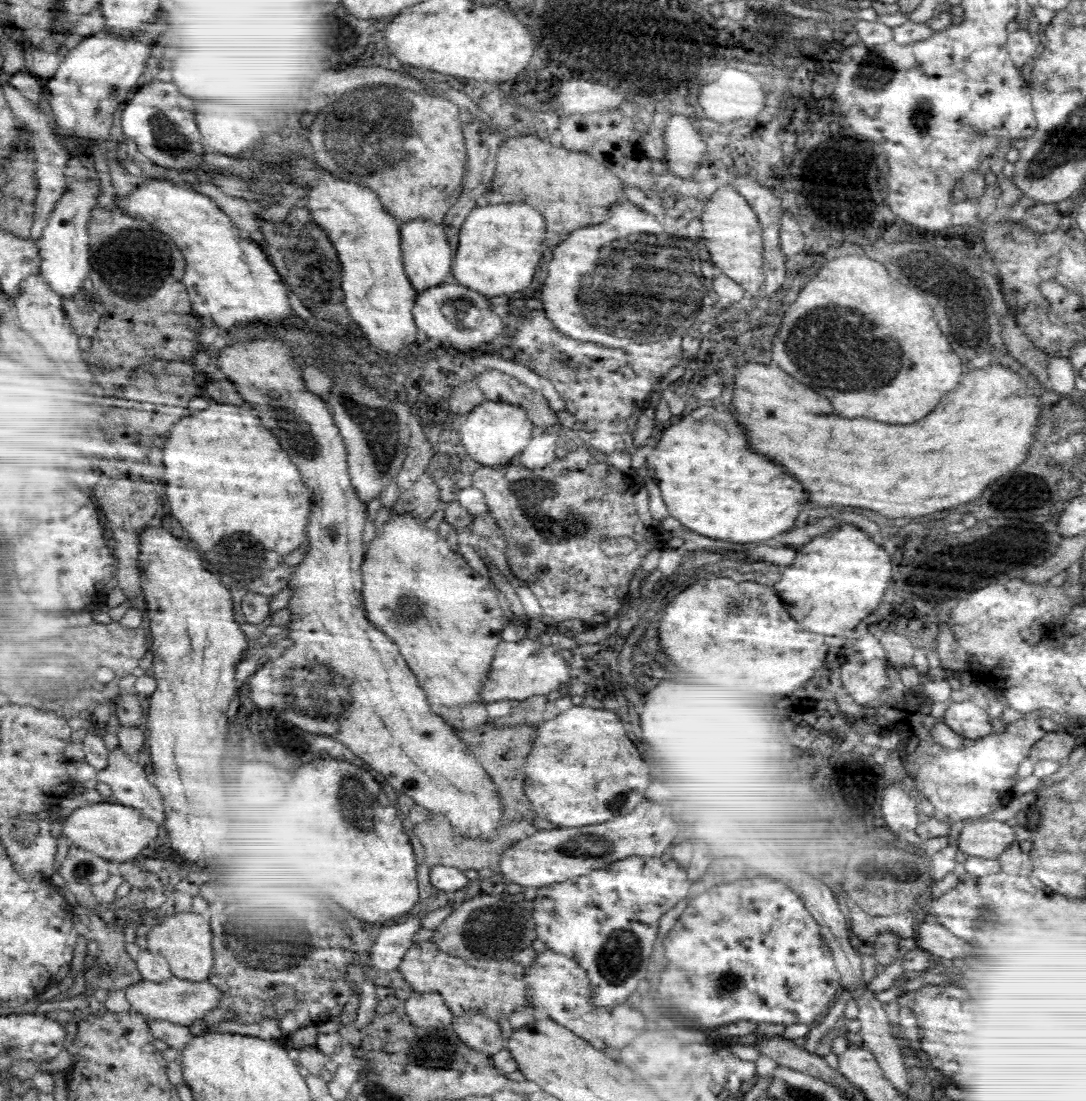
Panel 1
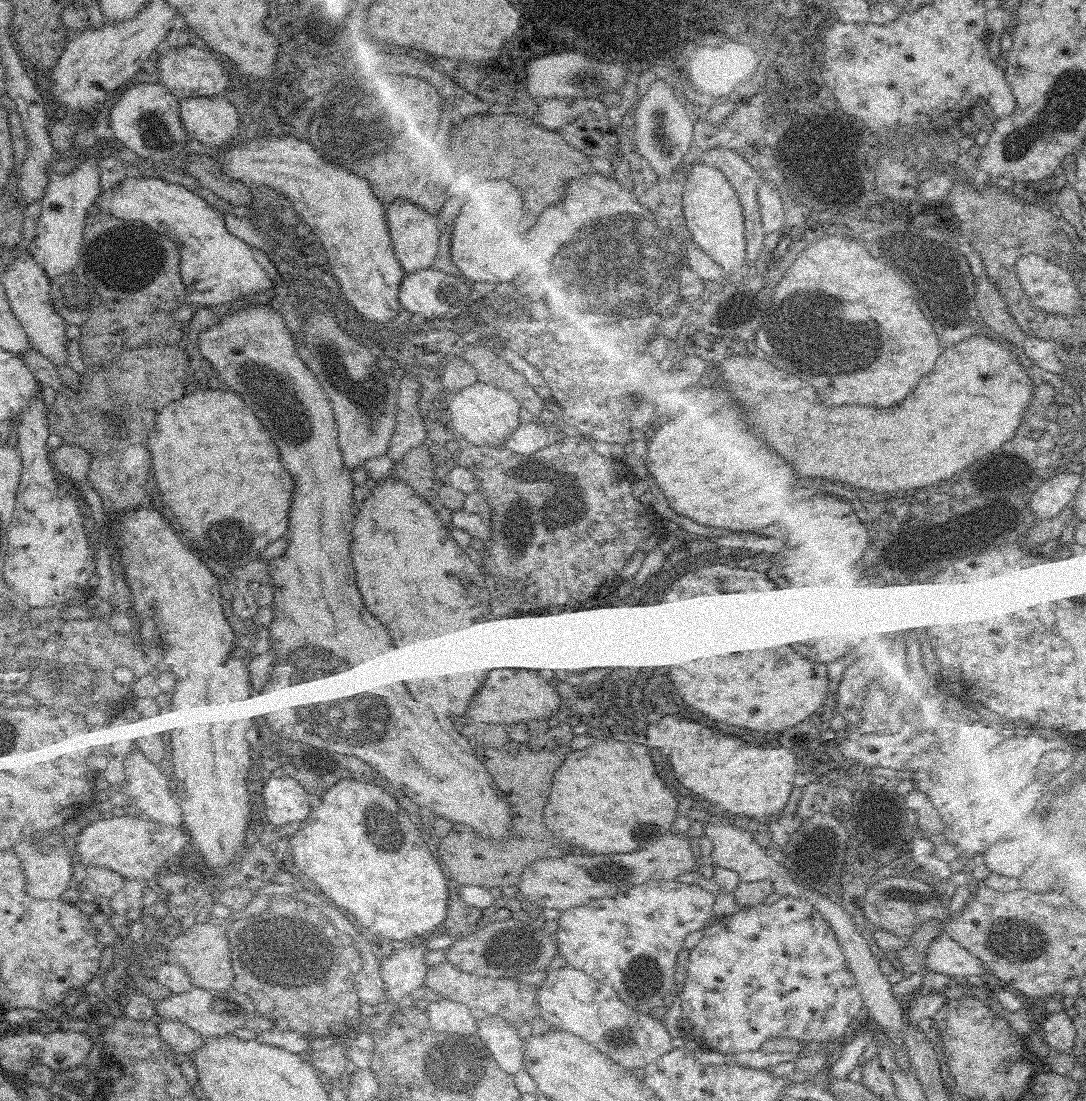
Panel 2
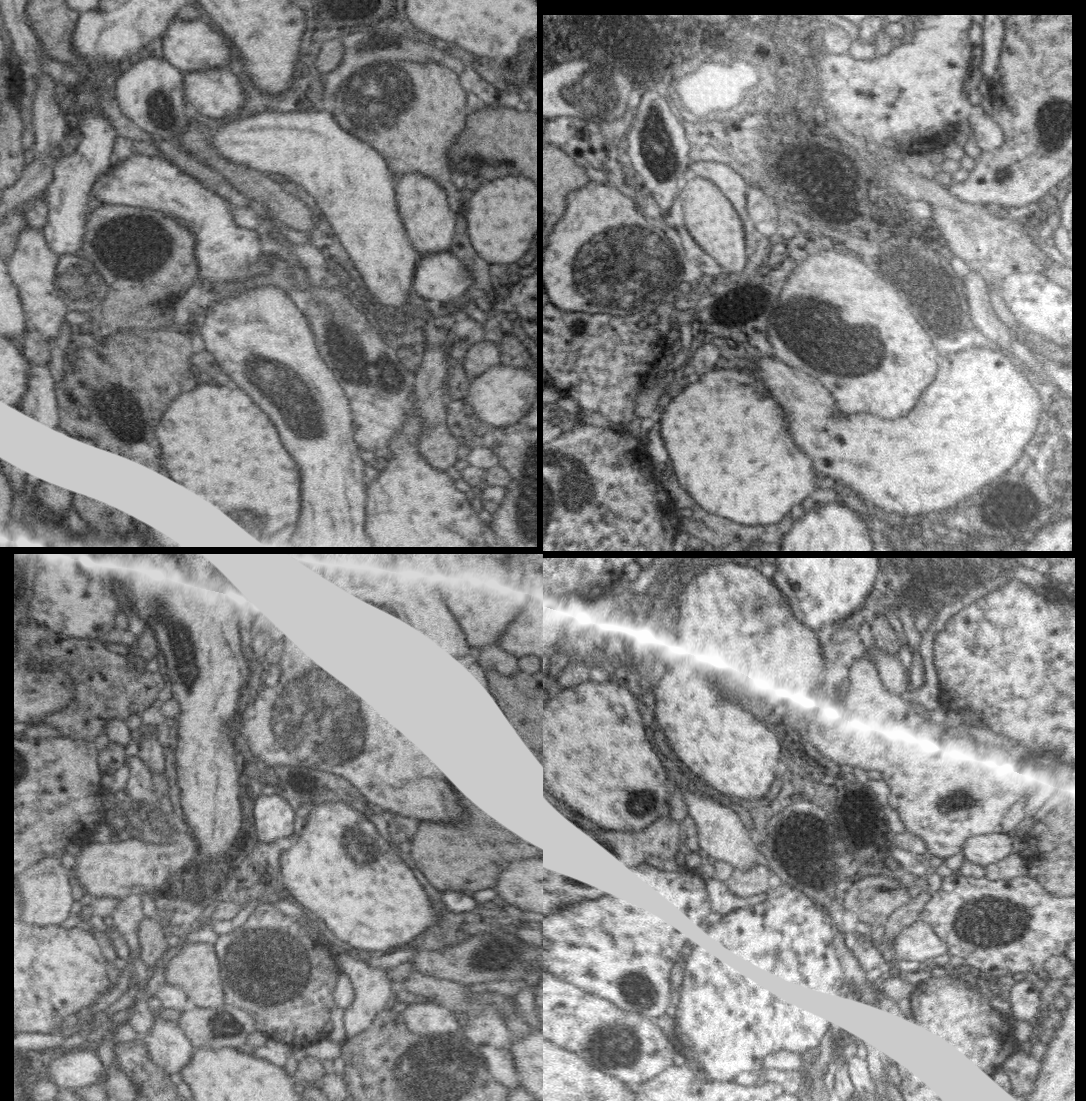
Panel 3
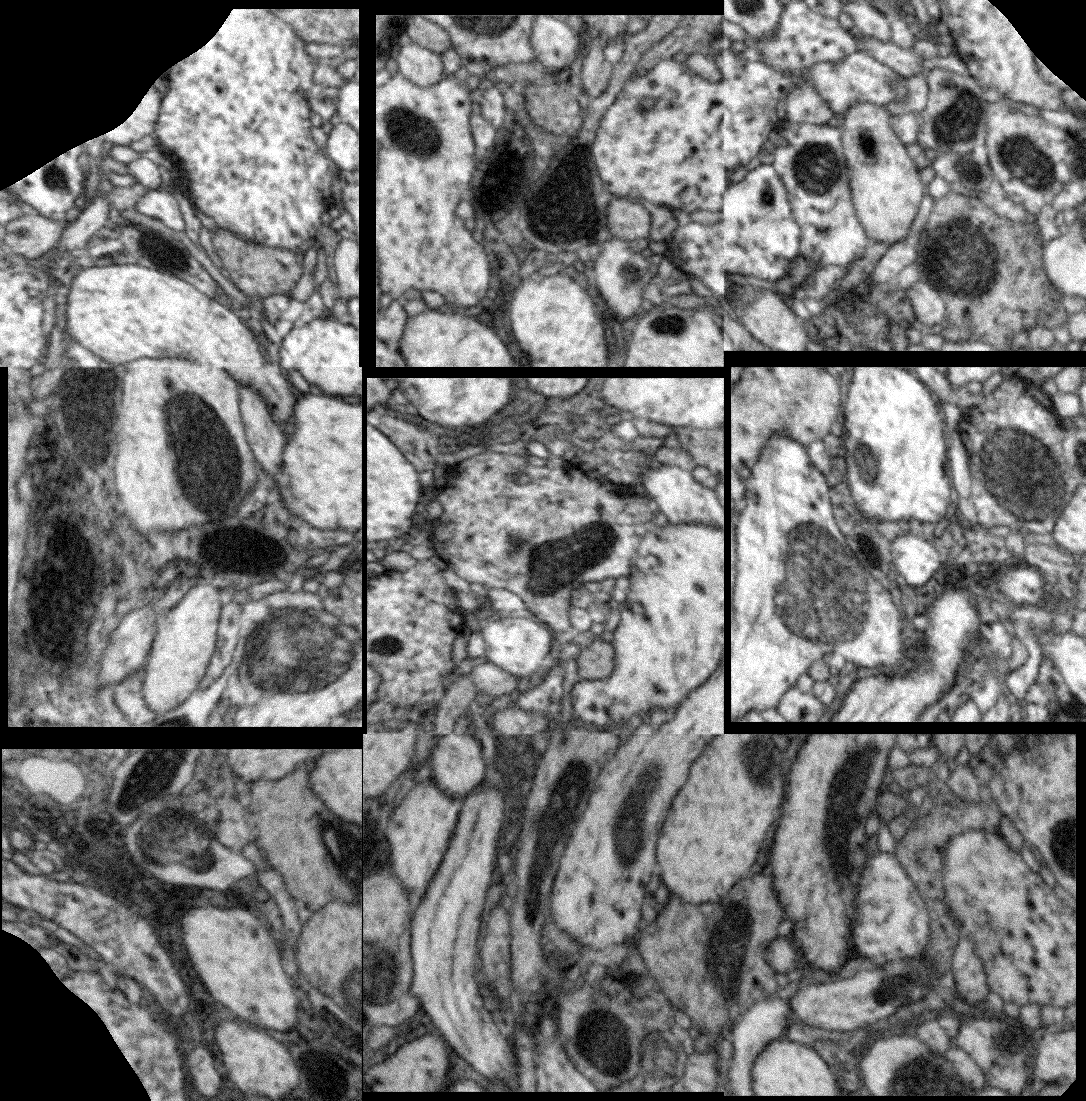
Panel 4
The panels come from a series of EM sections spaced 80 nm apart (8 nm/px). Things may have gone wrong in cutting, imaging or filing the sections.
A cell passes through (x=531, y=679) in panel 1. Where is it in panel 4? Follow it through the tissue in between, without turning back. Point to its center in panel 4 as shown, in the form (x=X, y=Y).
(x=682, y=497)

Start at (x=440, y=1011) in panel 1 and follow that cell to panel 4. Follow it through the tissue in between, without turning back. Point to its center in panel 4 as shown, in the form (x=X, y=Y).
(x=928, y=305)

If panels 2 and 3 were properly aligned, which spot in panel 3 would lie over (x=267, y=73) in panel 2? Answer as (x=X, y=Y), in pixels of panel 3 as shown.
(x=284, y=50)

